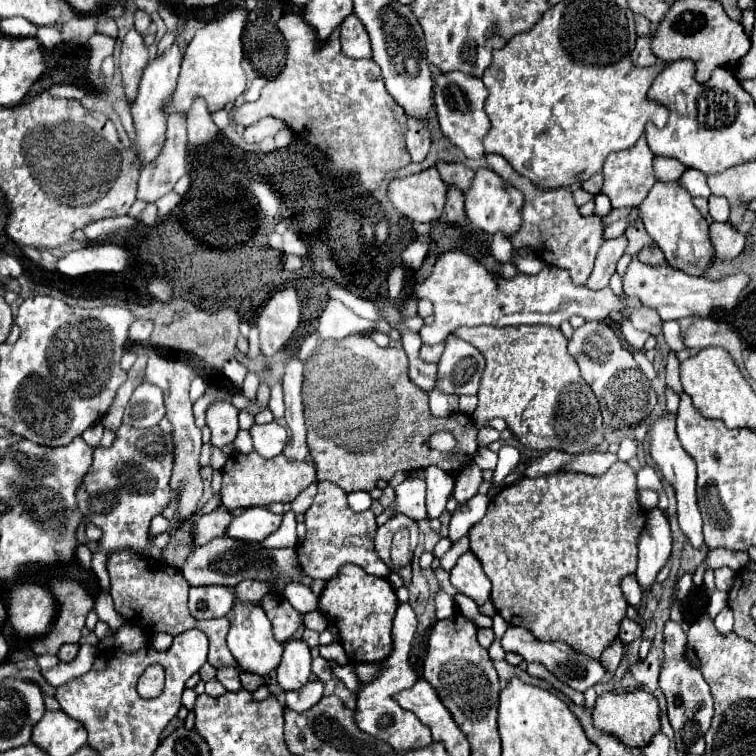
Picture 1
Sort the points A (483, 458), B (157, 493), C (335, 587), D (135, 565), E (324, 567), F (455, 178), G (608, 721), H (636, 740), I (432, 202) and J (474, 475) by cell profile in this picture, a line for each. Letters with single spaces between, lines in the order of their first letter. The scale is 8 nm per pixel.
A
B
C
D
E
F
G H
I
J

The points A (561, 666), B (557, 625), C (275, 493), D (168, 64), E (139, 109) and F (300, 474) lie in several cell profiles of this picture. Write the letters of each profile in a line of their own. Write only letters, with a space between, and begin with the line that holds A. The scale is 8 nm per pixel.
A
B
C F
D E

